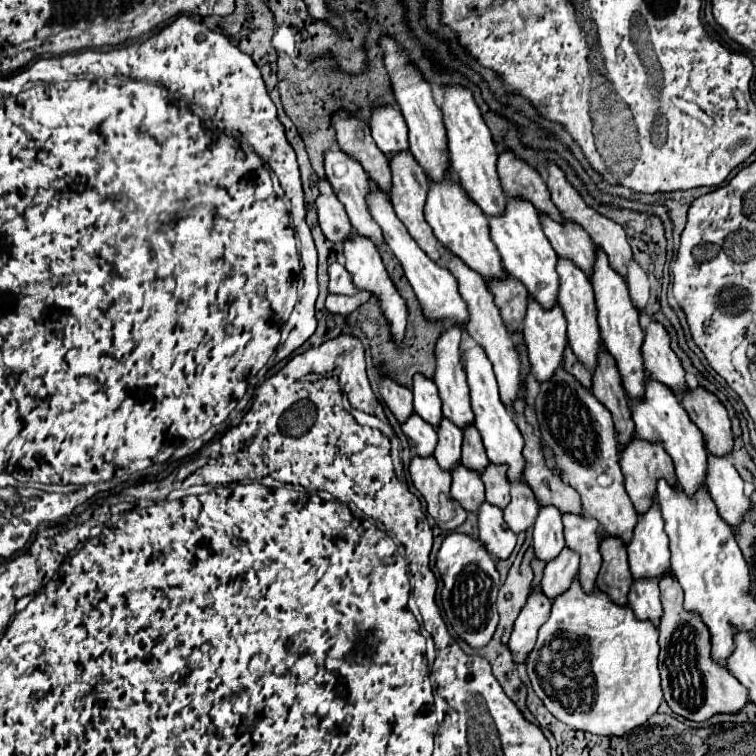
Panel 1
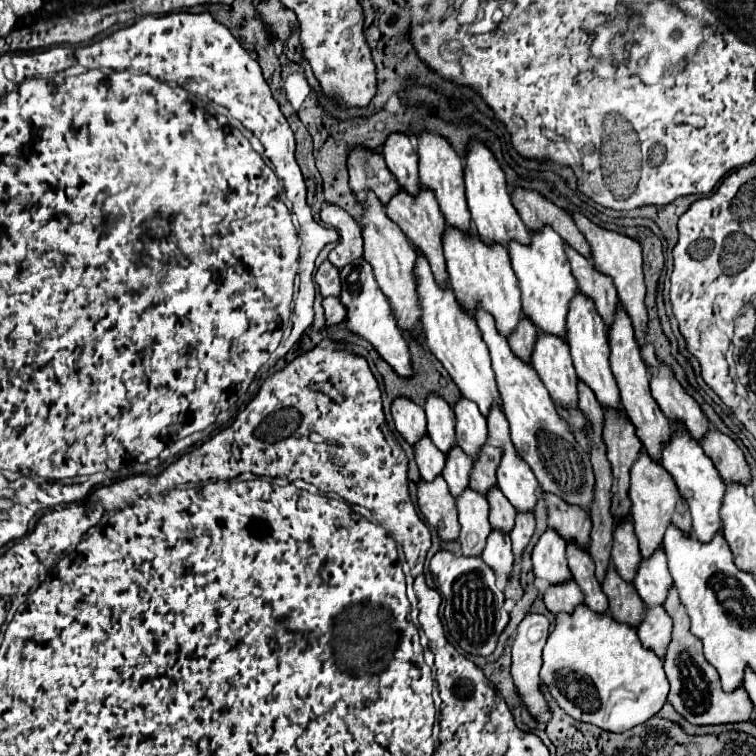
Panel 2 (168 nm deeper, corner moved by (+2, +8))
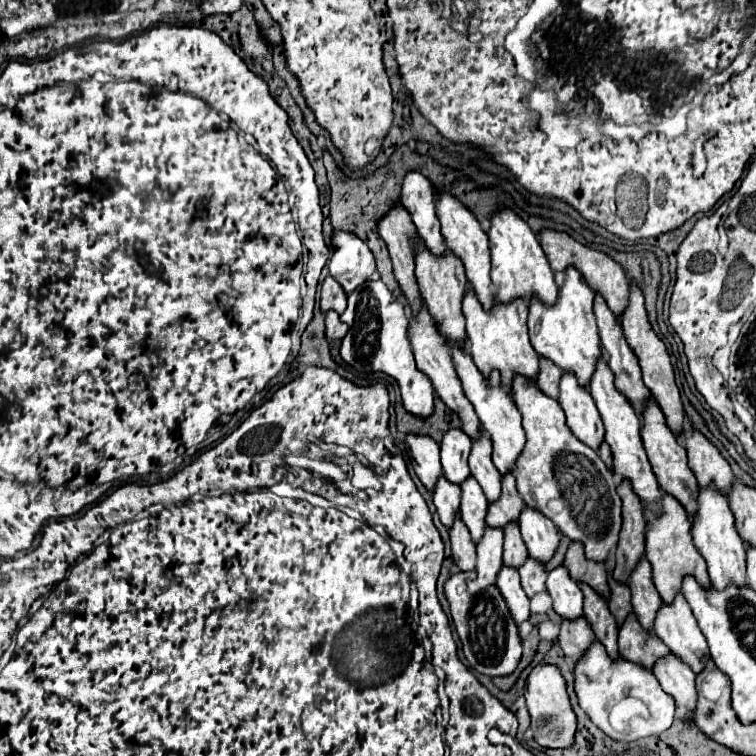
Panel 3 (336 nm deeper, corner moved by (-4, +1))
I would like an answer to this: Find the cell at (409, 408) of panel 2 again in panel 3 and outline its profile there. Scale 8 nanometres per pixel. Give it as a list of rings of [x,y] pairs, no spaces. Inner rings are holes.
[[[409,435],[407,437],[407,447],[409,455],[413,461],[413,469],[423,483],[423,487],[433,493],[435,485],[441,477],[441,463],[439,463],[439,445],[431,437],[419,437],[419,435]]]

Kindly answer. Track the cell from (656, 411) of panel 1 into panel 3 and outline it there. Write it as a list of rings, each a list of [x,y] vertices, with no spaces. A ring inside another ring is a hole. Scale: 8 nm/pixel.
[[[707,487],[707,489],[699,491],[699,511],[697,511],[697,517],[693,521],[691,533],[693,533],[693,543],[695,543],[697,551],[701,553],[701,557],[707,563],[711,585],[715,589],[723,591],[729,585],[747,587],[745,545],[743,545],[743,541],[735,529],[735,517],[729,509],[727,499],[715,487]]]

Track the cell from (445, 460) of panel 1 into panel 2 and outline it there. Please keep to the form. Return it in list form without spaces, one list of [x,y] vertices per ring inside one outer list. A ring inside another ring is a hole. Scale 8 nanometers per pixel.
[[[453,446],[447,452],[445,458],[445,468],[443,468],[443,478],[451,490],[453,496],[457,496],[465,486],[469,486],[469,470],[473,466],[471,456],[467,456],[459,446]]]

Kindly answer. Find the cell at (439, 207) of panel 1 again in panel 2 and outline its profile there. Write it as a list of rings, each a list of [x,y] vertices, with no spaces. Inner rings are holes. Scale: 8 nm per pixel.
[[[445,226],[443,250],[447,258],[447,274],[457,298],[461,298],[461,304],[469,312],[473,312],[475,306],[481,304],[489,314],[495,316],[497,330],[503,336],[511,334],[517,326],[517,318],[521,316],[521,292],[509,262],[507,248],[497,246],[497,242],[487,244],[479,234],[465,232],[455,226]]]

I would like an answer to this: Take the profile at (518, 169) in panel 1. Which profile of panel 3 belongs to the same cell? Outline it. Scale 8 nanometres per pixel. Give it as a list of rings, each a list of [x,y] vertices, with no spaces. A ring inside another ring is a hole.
[[[547,229],[547,231],[541,231],[539,241],[541,241],[541,247],[543,247],[543,251],[545,251],[547,259],[549,259],[549,265],[551,265],[551,269],[555,273],[563,273],[567,267],[575,267],[581,273],[581,277],[587,281],[587,285],[605,299],[609,309],[615,313],[617,321],[621,319],[623,311],[629,305],[629,277],[627,277],[625,269],[617,261],[613,261],[605,253],[583,247],[573,237],[569,237],[567,233],[557,233],[557,231]]]

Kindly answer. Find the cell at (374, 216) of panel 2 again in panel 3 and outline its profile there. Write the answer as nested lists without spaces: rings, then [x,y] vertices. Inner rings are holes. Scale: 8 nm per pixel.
[[[423,307],[419,311],[417,317],[411,319],[411,325],[409,325],[409,339],[411,339],[411,347],[413,347],[413,355],[415,355],[415,361],[419,365],[419,369],[429,377],[429,381],[433,383],[433,389],[435,393],[441,397],[441,401],[459,415],[461,419],[461,429],[475,441],[479,437],[479,419],[475,415],[475,409],[473,405],[467,401],[465,393],[463,393],[463,387],[461,387],[461,381],[457,377],[457,371],[453,367],[453,359],[451,359],[451,353],[449,353],[449,347],[445,343],[445,337],[439,333],[439,329],[435,327],[435,321],[433,317],[427,313],[427,307]]]

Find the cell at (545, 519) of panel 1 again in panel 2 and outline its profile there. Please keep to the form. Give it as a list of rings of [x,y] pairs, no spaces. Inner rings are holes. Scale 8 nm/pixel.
[[[547,528],[533,548],[533,572],[547,582],[563,582],[571,576],[565,558],[565,540],[557,530]]]

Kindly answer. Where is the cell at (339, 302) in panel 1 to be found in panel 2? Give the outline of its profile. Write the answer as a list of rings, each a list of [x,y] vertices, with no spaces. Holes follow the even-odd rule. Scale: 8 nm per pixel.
[[[327,296],[323,300],[323,308],[325,308],[325,318],[327,318],[327,324],[339,324],[345,320],[347,316],[347,308],[341,304],[339,298],[335,296]]]

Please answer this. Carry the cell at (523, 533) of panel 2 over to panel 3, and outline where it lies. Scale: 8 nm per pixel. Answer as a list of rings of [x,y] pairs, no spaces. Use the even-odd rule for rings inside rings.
[[[527,559],[525,565],[519,569],[519,575],[521,575],[521,585],[523,585],[523,591],[527,593],[527,597],[531,599],[533,595],[537,593],[543,593],[547,591],[547,571],[533,559]]]

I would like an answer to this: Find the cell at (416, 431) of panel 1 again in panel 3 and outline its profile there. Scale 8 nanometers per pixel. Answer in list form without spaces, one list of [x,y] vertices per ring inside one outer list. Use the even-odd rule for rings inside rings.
[[[441,477],[433,493],[433,503],[437,507],[441,523],[451,529],[461,509],[461,489],[457,485],[451,485],[445,477]]]

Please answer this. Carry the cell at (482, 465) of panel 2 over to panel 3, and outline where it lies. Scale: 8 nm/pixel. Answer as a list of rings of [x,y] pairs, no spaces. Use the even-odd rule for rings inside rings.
[[[507,473],[503,477],[503,491],[495,505],[489,505],[487,525],[505,529],[509,523],[519,523],[519,515],[523,511],[523,499],[515,487],[515,475]]]

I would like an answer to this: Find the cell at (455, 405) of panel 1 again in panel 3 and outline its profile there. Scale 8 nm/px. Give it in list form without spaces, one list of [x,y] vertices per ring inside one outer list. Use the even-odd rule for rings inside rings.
[[[481,431],[481,437],[473,441],[469,467],[471,467],[471,475],[481,485],[487,501],[495,503],[501,495],[501,477],[491,461],[491,439],[483,431]]]

